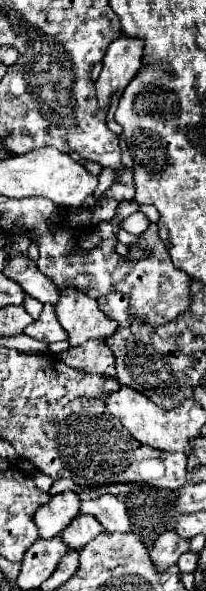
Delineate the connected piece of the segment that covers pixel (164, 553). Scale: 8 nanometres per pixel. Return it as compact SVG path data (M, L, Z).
M163 532L155 540L153 548L149 550L149 558L157 566L157 570L161 572L161 570L167 570L169 566L175 566L179 556L187 550L189 550L189 540L183 540L175 532Z

